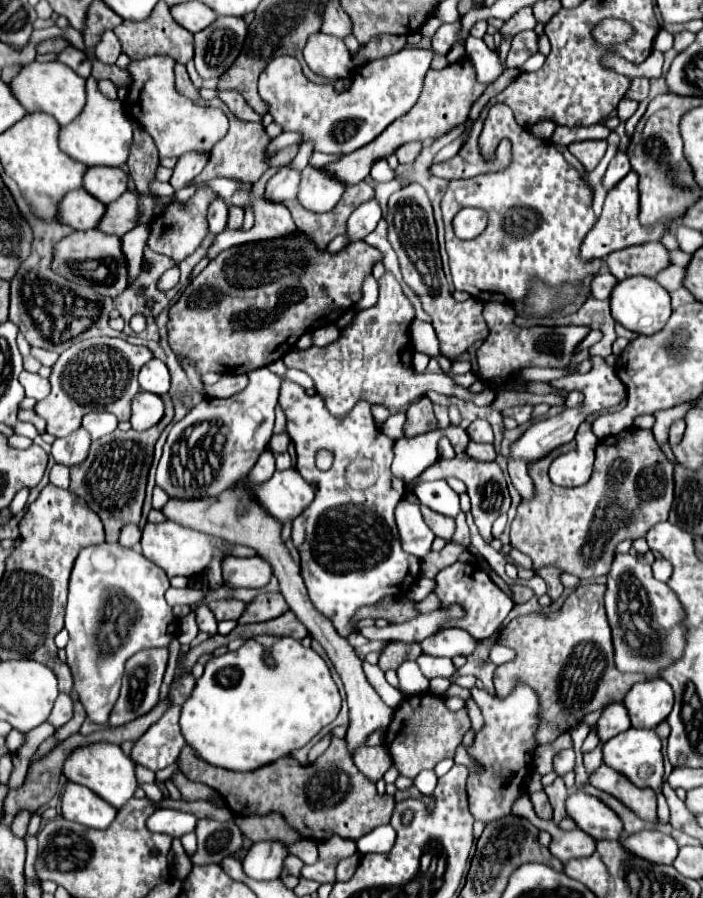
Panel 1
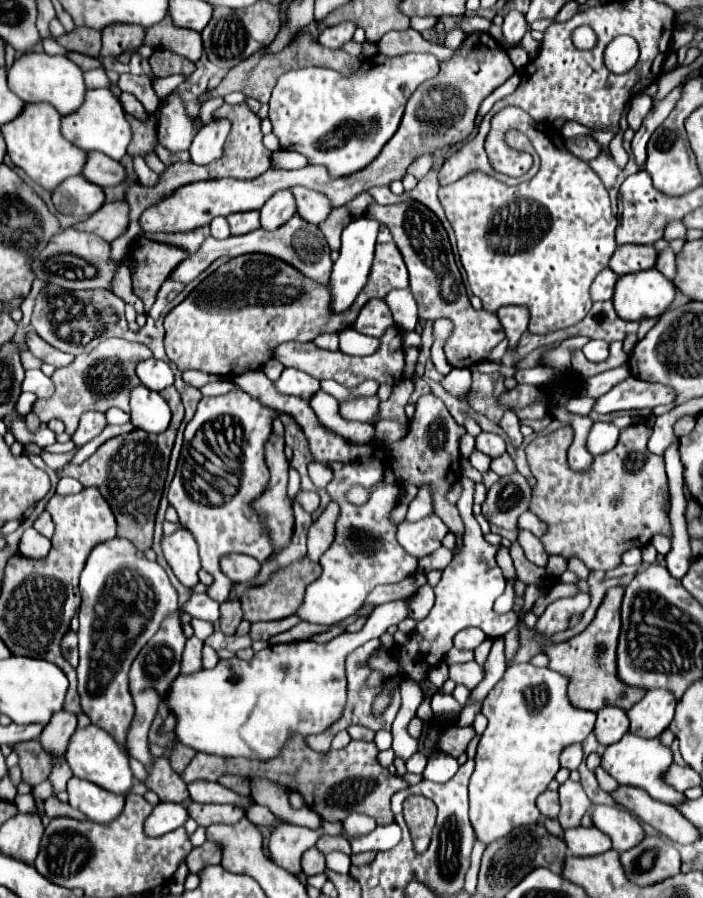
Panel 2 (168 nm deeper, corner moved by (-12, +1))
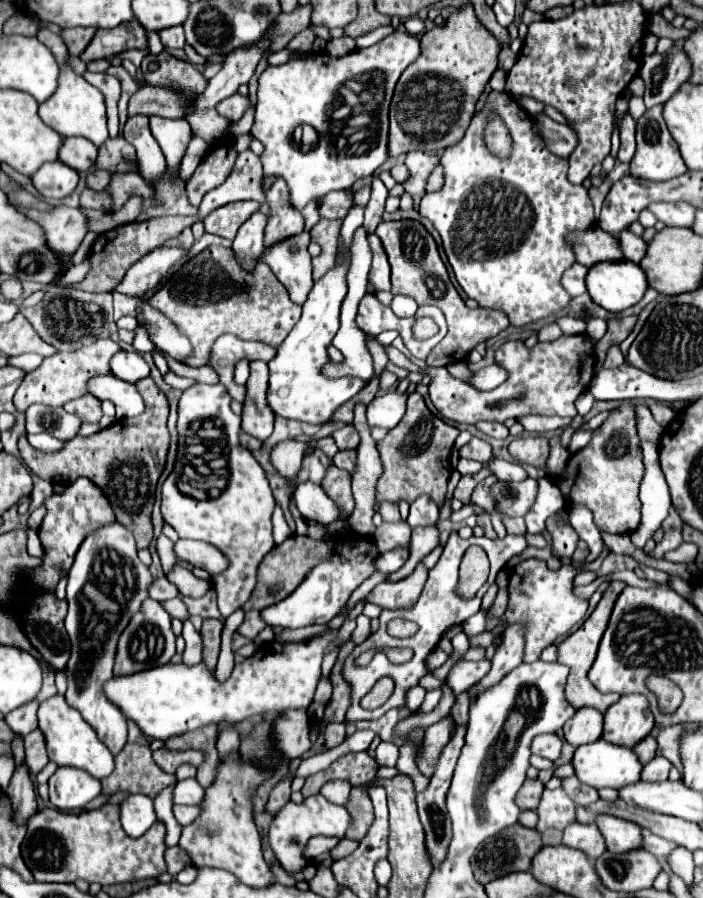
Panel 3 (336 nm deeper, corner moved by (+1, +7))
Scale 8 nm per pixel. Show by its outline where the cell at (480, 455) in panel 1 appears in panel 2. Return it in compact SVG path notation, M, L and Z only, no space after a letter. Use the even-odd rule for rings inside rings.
M505 452L505 456L499 456L499 458L493 458L491 460L491 470L499 476L505 476L509 472L515 472L515 464L511 460L511 456Z

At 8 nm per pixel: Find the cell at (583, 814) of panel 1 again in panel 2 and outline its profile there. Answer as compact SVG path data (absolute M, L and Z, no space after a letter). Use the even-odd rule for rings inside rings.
M597 804L597 806L593 806L591 820L601 832L605 832L611 838L613 848L617 852L625 852L625 850L637 846L645 838L645 832L643 832L639 820L633 818L627 810L623 810L619 806Z

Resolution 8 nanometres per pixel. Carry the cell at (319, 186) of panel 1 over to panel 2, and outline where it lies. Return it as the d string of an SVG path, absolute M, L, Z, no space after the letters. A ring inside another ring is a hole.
M305 188L293 190L293 194L297 200L297 214L313 224L323 222L333 210L331 200L325 194L319 194L315 190L305 190Z

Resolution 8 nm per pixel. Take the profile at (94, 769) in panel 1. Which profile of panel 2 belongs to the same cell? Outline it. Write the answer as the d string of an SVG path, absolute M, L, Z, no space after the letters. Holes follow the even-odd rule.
M91 724L83 730L77 730L71 736L71 742L67 746L65 756L67 756L67 764L73 770L75 778L89 780L89 782L93 782L93 784L97 784L109 792L125 796L131 790L131 786L135 784L127 752L119 746L119 742L109 732L105 732L103 728L99 728L95 724Z

